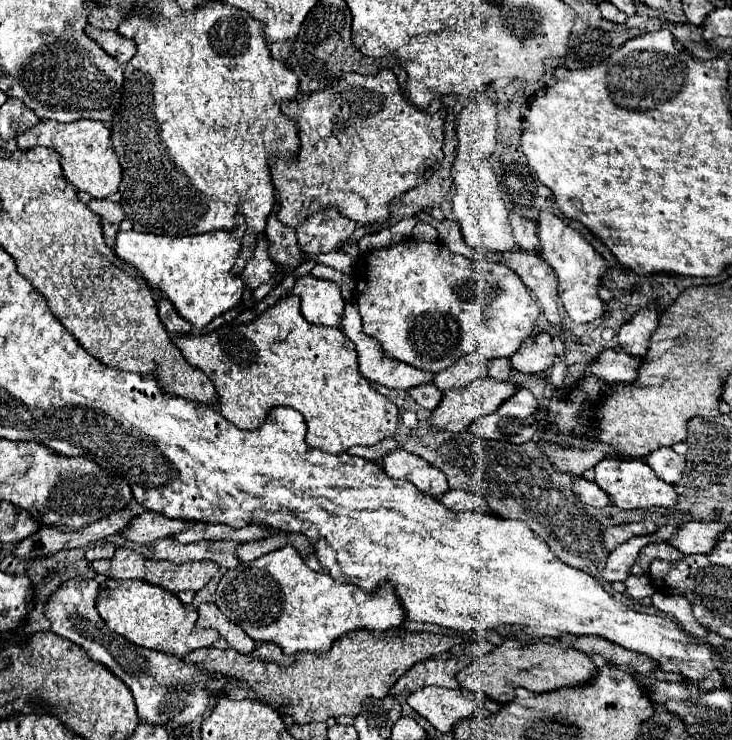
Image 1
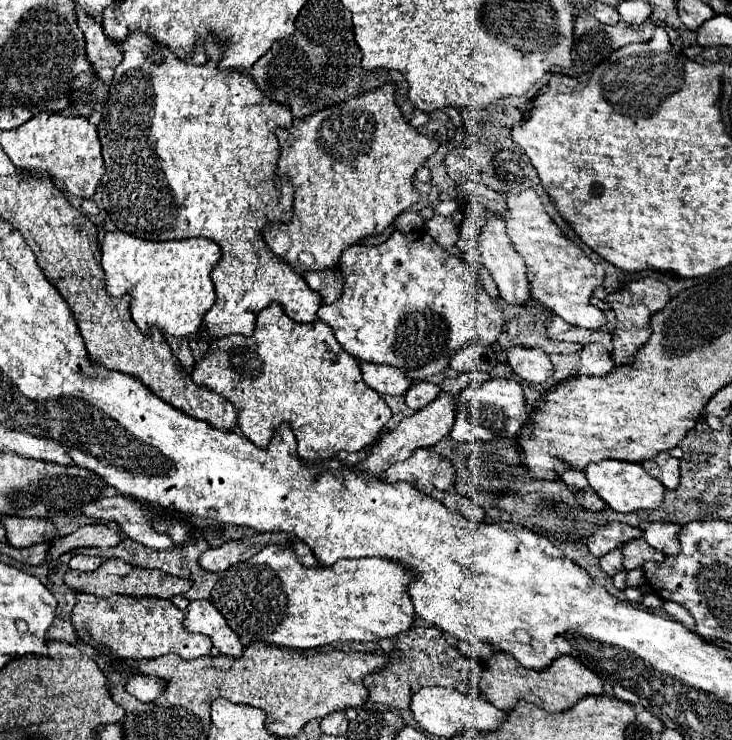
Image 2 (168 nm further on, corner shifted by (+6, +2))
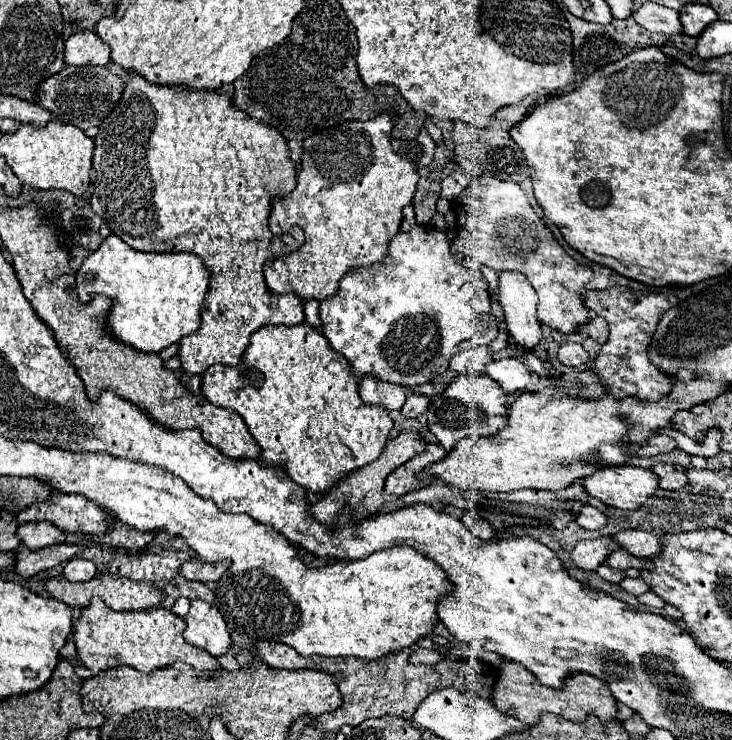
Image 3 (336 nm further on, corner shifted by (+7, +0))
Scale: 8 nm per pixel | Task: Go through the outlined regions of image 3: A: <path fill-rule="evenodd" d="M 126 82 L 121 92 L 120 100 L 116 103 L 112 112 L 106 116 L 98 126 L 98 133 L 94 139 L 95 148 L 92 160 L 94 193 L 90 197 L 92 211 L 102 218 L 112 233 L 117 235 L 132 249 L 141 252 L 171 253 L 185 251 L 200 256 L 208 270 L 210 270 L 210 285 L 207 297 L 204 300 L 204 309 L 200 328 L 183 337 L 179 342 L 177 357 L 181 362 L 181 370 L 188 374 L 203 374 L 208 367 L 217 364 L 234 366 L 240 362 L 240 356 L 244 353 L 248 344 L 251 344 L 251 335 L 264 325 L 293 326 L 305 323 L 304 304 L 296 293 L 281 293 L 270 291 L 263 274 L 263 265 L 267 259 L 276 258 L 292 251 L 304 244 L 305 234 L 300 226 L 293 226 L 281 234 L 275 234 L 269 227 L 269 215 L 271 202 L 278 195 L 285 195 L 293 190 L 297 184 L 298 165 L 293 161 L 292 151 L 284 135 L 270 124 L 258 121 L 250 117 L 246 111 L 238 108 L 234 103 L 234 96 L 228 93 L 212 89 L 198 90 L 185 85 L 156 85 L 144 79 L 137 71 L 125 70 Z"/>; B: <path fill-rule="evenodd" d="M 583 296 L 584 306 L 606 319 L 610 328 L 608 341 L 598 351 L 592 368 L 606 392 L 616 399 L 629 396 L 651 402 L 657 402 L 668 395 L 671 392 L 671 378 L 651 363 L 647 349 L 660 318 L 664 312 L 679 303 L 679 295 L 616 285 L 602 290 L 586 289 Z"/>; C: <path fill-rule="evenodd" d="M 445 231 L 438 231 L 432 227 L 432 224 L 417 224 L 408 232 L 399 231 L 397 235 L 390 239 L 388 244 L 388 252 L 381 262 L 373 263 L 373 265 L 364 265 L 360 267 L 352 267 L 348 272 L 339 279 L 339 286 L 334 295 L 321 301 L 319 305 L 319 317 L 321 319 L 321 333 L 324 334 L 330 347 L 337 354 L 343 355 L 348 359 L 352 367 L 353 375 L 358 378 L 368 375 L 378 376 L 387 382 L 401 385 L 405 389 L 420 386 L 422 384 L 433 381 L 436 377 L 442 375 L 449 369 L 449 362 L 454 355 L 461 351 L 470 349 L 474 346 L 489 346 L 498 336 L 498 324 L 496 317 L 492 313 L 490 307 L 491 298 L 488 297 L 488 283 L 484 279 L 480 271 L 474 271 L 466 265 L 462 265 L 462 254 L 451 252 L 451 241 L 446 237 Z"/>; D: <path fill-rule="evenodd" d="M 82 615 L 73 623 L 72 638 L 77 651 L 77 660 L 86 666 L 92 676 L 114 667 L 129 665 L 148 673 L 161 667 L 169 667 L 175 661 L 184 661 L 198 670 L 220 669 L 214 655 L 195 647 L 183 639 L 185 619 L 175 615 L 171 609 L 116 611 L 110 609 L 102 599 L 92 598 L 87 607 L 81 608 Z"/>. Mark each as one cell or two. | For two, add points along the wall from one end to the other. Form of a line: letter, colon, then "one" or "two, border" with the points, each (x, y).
A: one
B: one
C: one
D: one

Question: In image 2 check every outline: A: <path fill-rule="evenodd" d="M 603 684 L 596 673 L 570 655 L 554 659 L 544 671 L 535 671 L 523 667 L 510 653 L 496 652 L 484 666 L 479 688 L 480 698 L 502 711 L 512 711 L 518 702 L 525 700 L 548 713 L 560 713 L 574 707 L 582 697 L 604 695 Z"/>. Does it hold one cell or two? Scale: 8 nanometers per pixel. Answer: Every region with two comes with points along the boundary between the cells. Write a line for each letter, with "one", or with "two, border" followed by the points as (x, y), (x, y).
A: one

